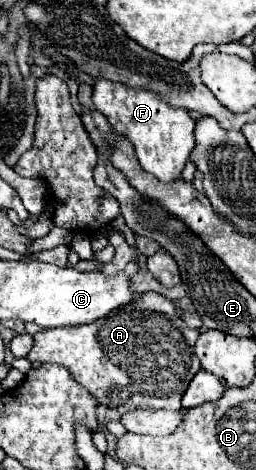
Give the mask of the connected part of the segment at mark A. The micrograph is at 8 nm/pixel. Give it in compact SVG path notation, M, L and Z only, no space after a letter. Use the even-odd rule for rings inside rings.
M147 292L137 304L113 310L109 316L85 324L81 328L51 328L33 336L33 346L27 354L29 362L55 362L69 370L69 374L83 384L99 404L115 408L119 414L129 410L181 410L181 396L189 380L197 374L199 358L195 356L195 340L199 330L187 328L177 316L177 308L161 294Z

